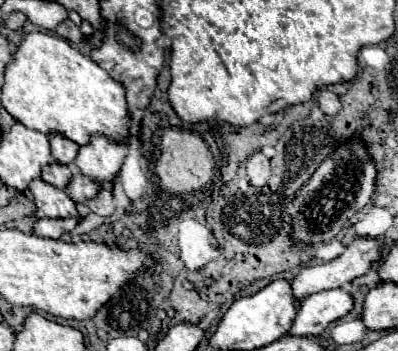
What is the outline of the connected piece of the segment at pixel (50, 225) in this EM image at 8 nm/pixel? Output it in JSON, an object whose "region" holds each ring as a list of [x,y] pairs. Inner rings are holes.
{"region":[[[39,218],[33,226],[33,232],[43,238],[61,238],[63,234],[69,234],[77,226],[77,220],[45,220]]]}

